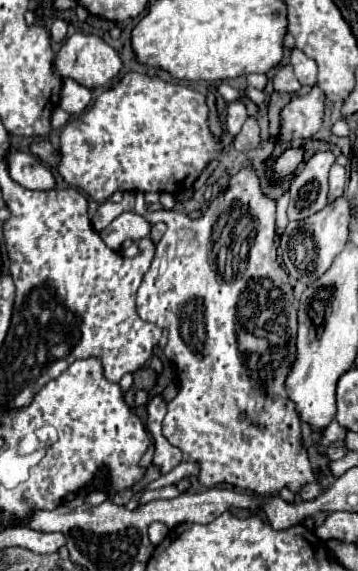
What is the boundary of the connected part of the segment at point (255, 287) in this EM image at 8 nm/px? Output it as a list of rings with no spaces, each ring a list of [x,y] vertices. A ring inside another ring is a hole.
[[[241,170],[231,176],[227,190],[223,190],[197,220],[187,220],[187,214],[175,210],[147,212],[141,192],[125,192],[121,202],[107,200],[101,204],[91,224],[101,232],[127,210],[141,214],[151,224],[167,224],[151,268],[137,290],[139,316],[155,320],[159,328],[169,330],[165,356],[177,366],[179,392],[169,402],[163,420],[163,436],[181,450],[183,462],[199,462],[201,472],[197,480],[207,488],[225,482],[261,496],[279,494],[283,488],[297,494],[305,484],[313,482],[313,468],[301,440],[299,412],[285,390],[287,374],[297,358],[297,308],[289,274],[277,258],[275,200],[261,194],[253,170]],[[247,232],[255,232],[249,244]]]

